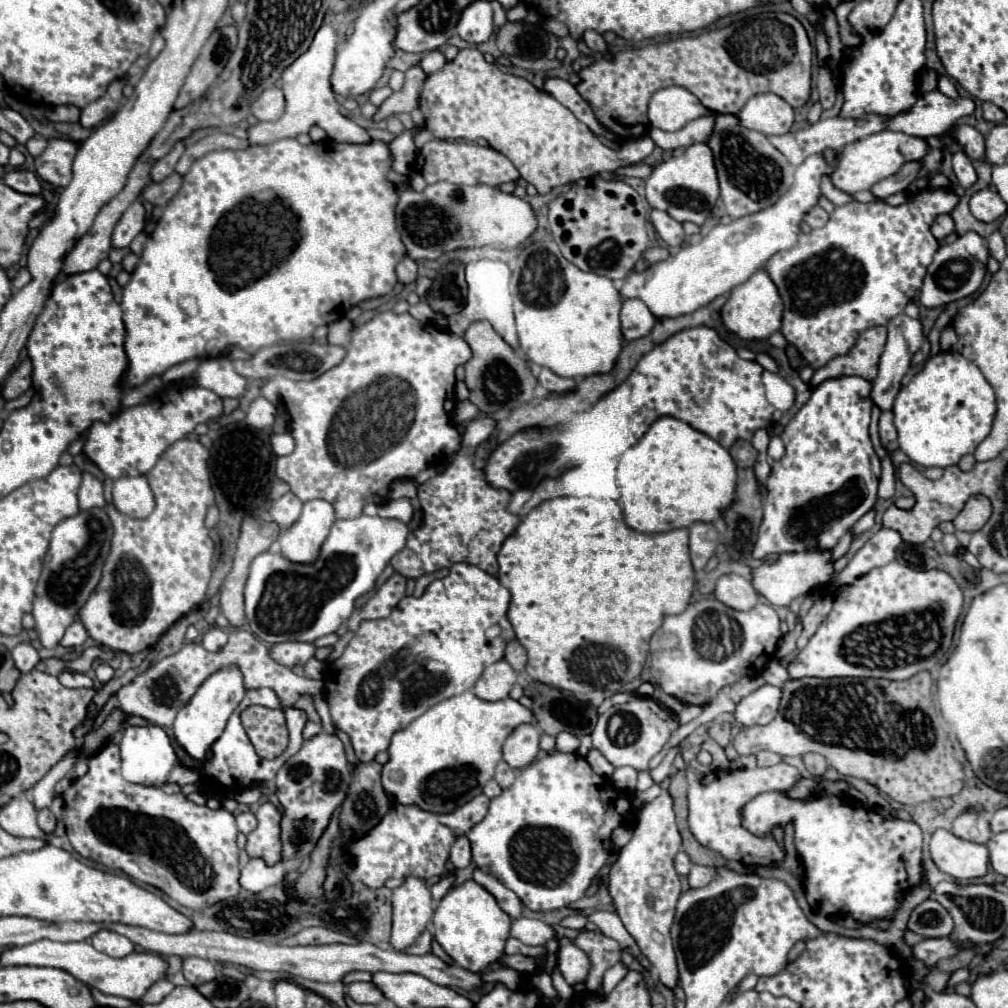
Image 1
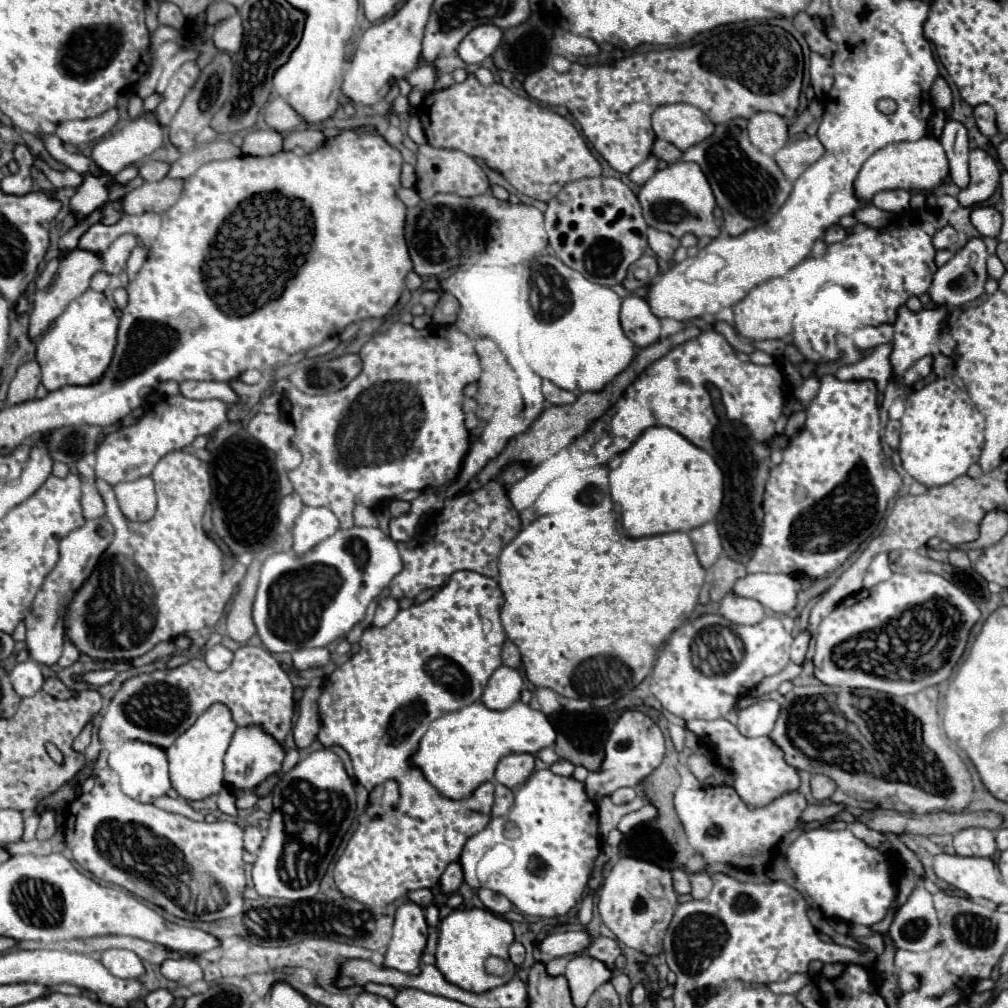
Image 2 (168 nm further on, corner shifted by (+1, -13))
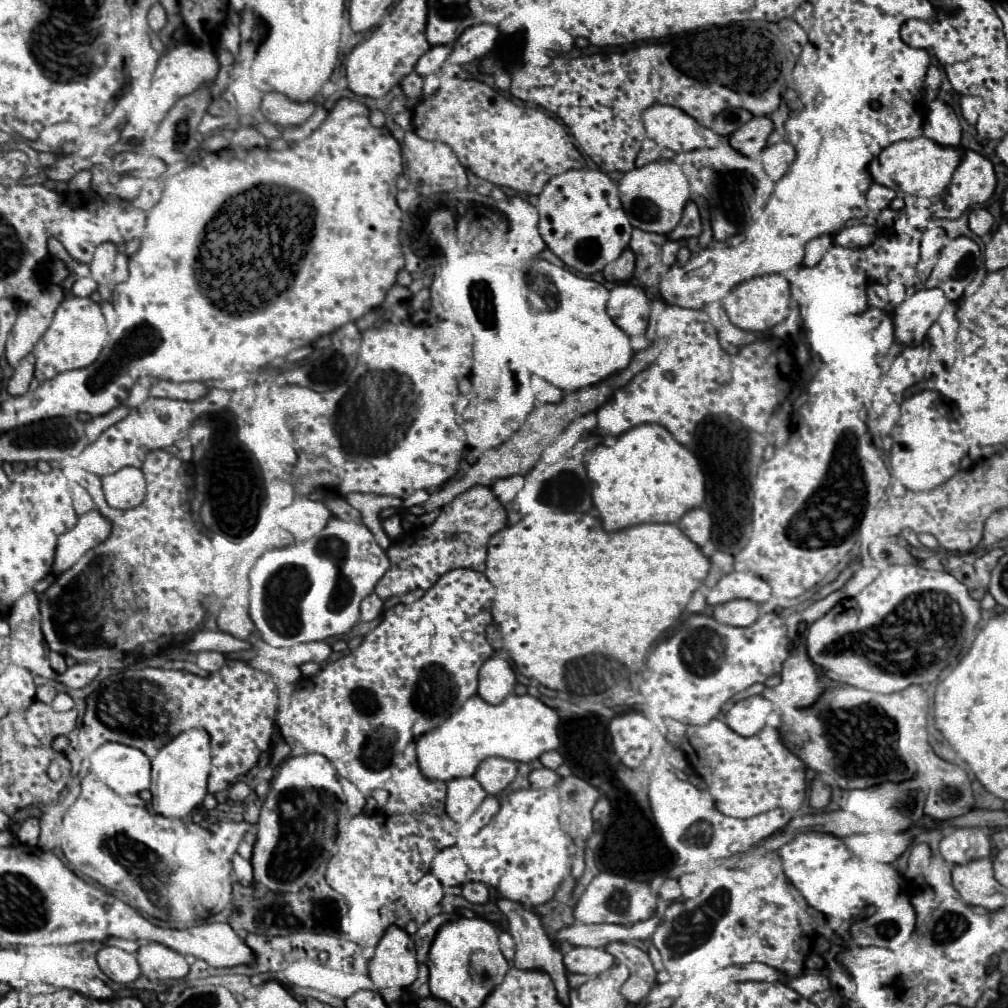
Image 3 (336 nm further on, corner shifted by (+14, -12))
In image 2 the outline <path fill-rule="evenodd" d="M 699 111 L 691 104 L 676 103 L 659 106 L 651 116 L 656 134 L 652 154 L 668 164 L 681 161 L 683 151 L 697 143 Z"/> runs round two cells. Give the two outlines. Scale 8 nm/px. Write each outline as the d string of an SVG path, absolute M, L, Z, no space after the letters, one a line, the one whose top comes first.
M676 103L659 106L651 116L656 139L665 140L681 151L697 143L699 111L691 104Z
M655 139L652 154L654 154L658 160L672 164L672 162L681 161L683 151L679 150L676 146L673 146L673 144L665 142L665 140Z

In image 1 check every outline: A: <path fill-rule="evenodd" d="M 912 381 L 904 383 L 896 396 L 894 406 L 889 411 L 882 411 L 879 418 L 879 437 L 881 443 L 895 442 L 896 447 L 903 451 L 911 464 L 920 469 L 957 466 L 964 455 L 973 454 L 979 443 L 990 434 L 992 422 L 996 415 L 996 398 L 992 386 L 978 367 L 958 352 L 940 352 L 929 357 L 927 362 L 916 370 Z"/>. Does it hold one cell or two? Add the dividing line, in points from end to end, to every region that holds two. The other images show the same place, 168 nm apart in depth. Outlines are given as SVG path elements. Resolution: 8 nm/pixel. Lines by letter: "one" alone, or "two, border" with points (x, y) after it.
A: two, border (892, 410), (893, 423), (896, 429), (895, 441)

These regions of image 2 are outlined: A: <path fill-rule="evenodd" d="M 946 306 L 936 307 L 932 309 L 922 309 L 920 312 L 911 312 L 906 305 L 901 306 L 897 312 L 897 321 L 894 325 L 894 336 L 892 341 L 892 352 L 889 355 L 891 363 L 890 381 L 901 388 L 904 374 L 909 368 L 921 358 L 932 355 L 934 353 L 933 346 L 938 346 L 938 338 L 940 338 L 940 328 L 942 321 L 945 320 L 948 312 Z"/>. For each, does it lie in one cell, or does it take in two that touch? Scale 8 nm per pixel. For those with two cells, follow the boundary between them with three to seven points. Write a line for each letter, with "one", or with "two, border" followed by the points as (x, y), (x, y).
A: one

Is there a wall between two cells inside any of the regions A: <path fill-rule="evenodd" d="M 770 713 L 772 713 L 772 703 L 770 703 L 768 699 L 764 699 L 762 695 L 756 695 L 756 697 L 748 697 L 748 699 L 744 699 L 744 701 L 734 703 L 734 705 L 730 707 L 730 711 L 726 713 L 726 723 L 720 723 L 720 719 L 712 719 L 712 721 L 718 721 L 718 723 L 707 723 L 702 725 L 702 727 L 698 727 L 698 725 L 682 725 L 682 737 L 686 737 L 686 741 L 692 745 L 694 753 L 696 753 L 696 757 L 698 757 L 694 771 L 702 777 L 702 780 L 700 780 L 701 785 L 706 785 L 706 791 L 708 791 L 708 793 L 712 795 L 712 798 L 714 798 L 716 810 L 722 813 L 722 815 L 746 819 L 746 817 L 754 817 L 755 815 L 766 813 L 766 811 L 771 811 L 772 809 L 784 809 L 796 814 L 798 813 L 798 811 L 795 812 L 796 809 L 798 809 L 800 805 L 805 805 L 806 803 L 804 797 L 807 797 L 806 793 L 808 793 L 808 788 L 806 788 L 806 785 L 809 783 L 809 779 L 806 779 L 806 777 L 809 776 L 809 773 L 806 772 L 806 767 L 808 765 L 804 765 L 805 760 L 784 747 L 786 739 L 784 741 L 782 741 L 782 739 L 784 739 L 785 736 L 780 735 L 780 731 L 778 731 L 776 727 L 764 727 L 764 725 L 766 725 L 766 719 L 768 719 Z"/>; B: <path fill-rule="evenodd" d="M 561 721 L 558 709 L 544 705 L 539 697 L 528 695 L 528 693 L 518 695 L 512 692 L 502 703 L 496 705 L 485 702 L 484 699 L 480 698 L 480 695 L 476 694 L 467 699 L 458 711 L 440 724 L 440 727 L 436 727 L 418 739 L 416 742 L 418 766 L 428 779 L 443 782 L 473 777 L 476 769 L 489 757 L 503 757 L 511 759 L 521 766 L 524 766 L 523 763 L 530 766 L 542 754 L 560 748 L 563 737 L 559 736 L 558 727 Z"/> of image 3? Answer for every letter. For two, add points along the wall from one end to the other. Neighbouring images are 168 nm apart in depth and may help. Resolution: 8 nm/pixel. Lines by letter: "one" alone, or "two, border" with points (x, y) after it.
A: two, border (725, 724), (743, 736), (754, 734), (764, 727)
B: one

